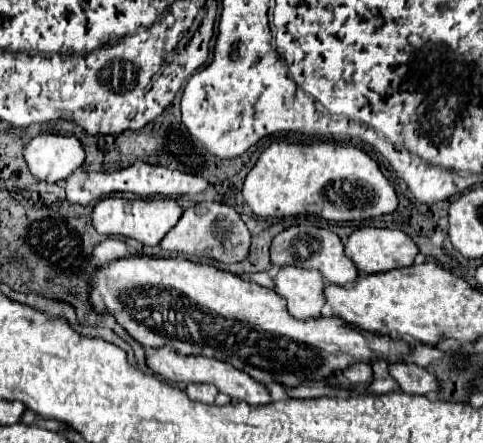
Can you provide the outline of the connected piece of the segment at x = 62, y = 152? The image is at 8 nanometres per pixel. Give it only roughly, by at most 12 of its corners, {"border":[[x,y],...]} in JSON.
{"border":[[39,134],[25,146],[31,174],[69,176],[85,160],[75,136]]}

